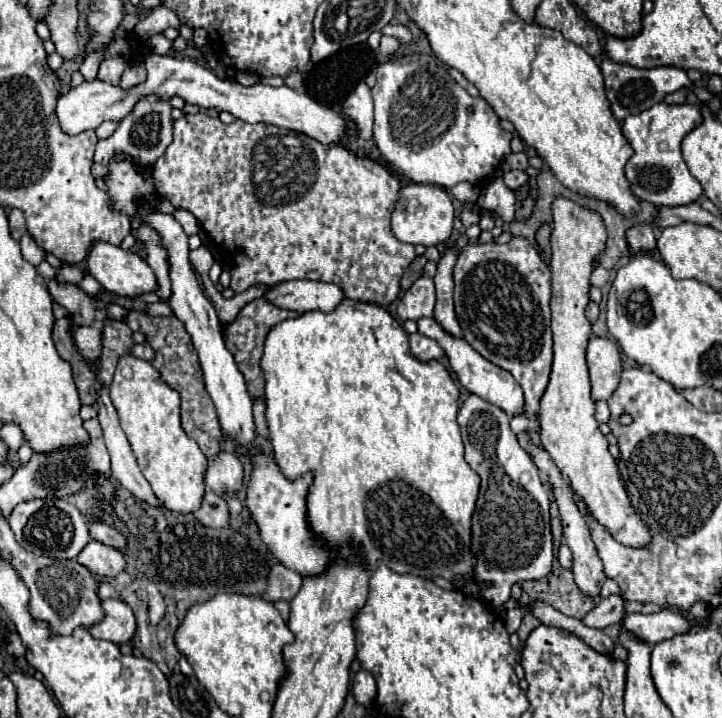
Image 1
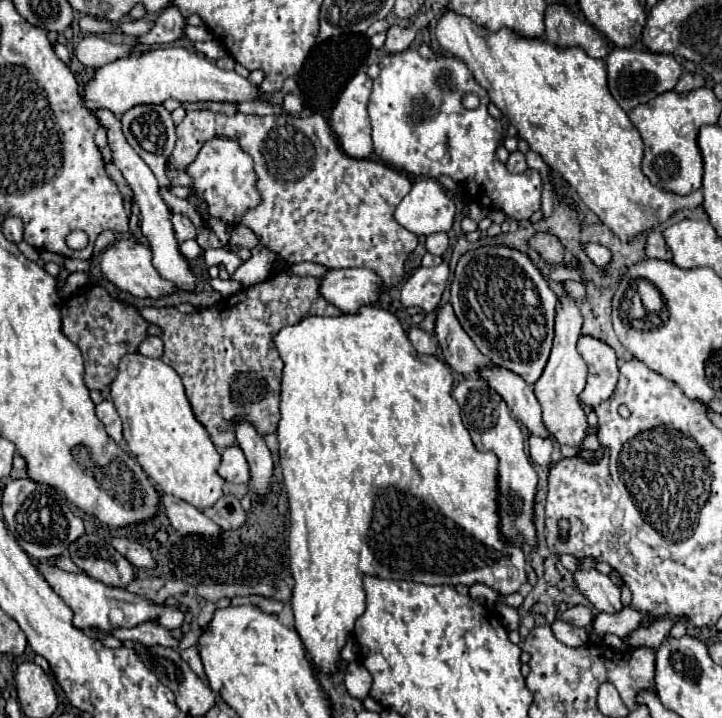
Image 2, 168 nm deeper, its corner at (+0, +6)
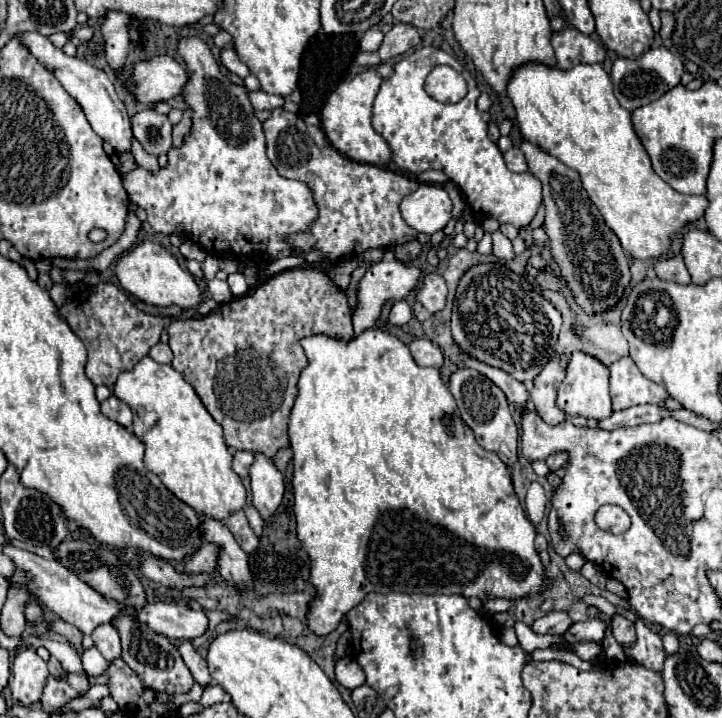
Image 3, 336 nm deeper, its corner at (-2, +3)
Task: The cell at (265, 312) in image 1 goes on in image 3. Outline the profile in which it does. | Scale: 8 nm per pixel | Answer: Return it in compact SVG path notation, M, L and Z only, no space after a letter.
M308 266L284 270L252 288L250 294L220 304L218 310L200 320L176 320L168 326L168 334L170 348L174 352L174 370L194 386L206 410L224 428L226 444L234 450L260 452L270 460L276 456L280 446L290 446L288 418L298 396L298 376L308 364L300 340L314 334L326 334L338 340L350 340L354 336L352 312L344 292L324 272Z

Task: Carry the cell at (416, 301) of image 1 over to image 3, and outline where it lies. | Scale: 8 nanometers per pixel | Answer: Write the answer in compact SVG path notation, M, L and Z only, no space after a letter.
M438 274L424 276L422 288L418 290L416 298L418 298L418 302L424 304L424 308L430 314L440 312L446 306L446 282L444 282L444 278Z

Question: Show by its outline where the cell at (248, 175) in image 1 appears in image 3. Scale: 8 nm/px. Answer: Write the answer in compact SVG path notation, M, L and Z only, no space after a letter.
M284 108L272 112L264 122L264 132L272 164L276 164L282 176L304 180L312 188L320 210L310 232L292 234L288 238L296 252L308 252L316 246L328 260L338 260L342 256L358 256L370 248L404 244L418 236L404 224L398 210L402 198L408 196L408 192L414 192L418 182L374 164L350 160L330 144L320 126L308 126L300 116L286 112Z

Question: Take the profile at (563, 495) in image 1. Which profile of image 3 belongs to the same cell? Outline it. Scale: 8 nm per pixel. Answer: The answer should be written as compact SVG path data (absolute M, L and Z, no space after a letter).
M612 616L612 628L614 628L614 638L620 646L632 646L636 642L636 632L634 624L622 616Z

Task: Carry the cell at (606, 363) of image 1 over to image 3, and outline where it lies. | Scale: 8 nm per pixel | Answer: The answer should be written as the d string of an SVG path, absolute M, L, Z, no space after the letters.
M574 352L566 366L566 378L562 380L562 384L558 388L556 406L566 416L584 416L584 418L596 418L596 420L608 418L612 414L608 378L610 378L610 372L600 360L596 360L584 352Z

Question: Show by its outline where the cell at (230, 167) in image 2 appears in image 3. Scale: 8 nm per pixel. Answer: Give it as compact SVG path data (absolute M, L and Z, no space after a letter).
M188 36L178 42L178 54L186 64L188 74L188 82L182 88L182 98L192 110L192 128L184 136L182 146L172 146L168 150L168 164L158 172L136 168L134 172L122 174L122 182L130 200L146 210L148 222L156 232L184 232L210 256L232 256L246 262L260 254L266 254L272 260L290 254L292 246L286 242L286 238L290 234L308 232L312 222L318 218L318 206L310 186L306 182L278 174L266 156L262 122L254 116L246 86L232 84L228 76L222 74L222 66L216 62L210 46L198 36Z

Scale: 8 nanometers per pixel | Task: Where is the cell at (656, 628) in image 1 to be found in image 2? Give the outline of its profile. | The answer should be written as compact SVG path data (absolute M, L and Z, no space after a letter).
M626 605L618 613L596 613L594 625L590 629L590 641L602 643L604 635L614 633L620 639L626 639L630 633L634 633L638 627L650 627L654 617Z

